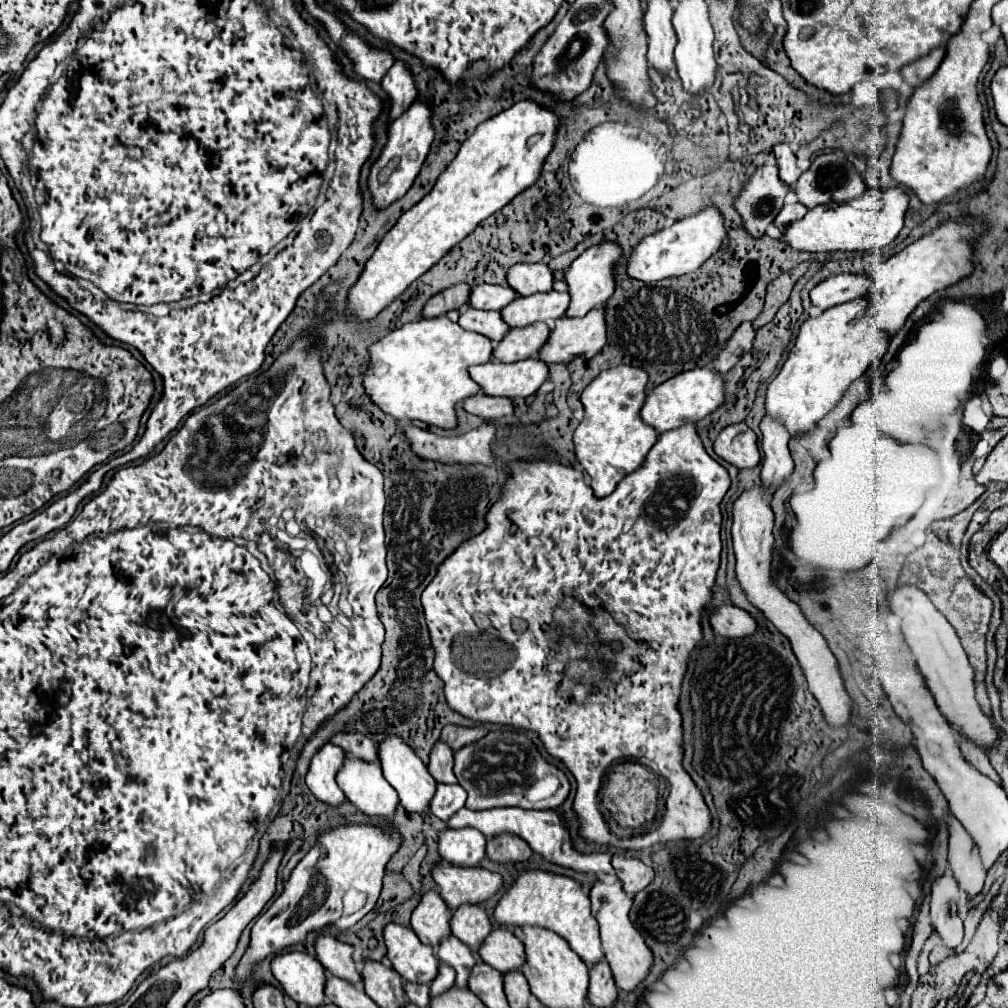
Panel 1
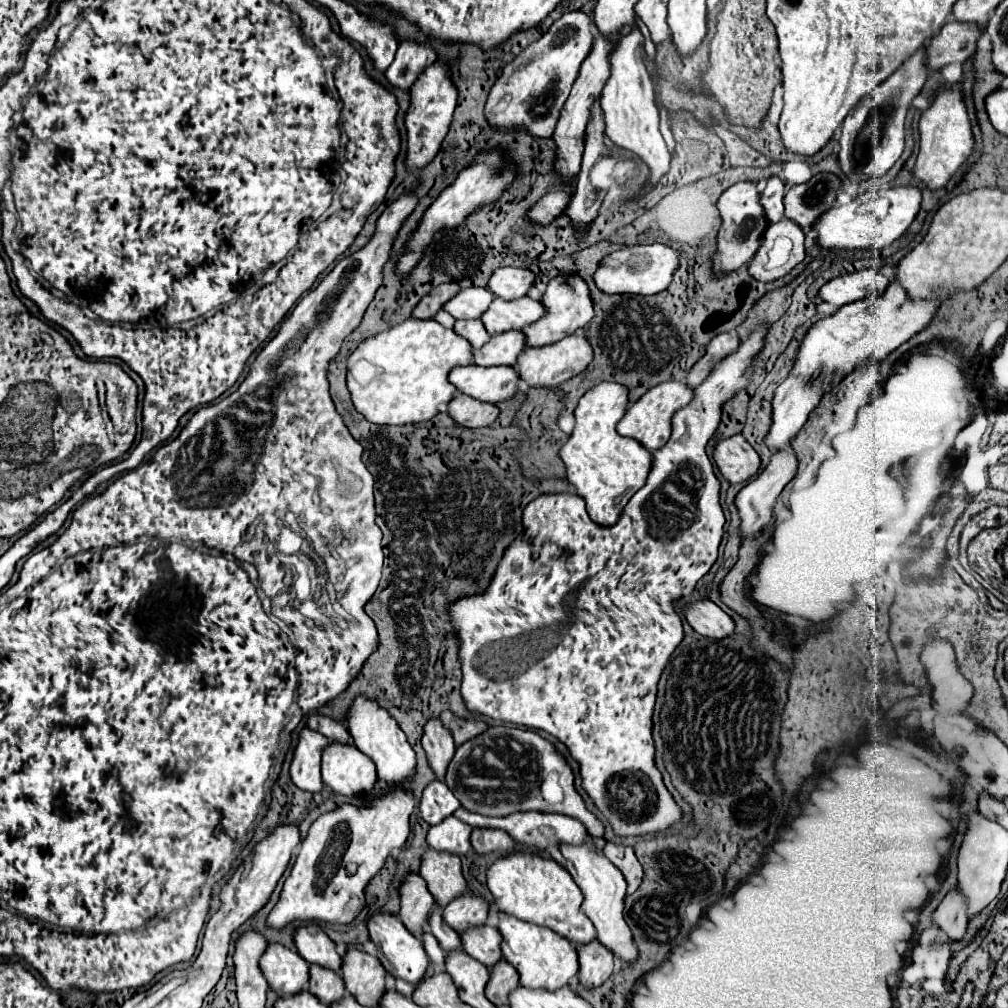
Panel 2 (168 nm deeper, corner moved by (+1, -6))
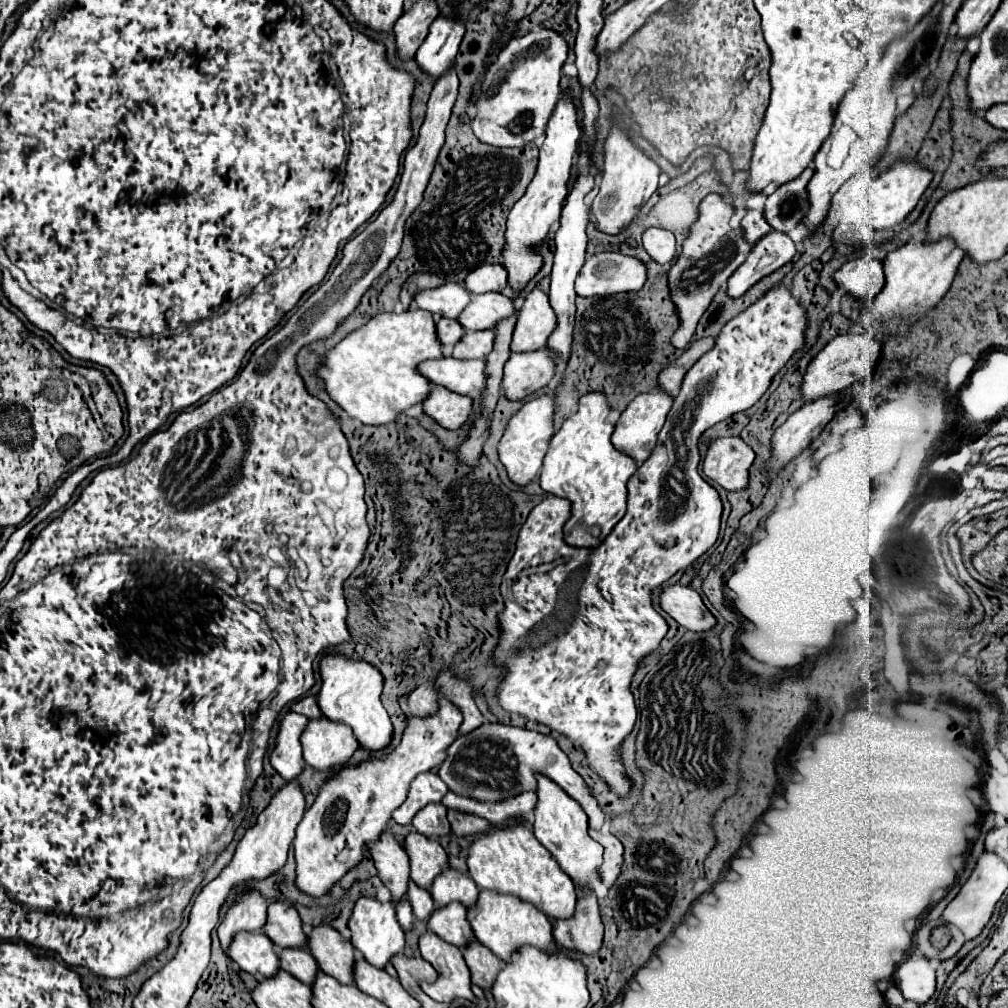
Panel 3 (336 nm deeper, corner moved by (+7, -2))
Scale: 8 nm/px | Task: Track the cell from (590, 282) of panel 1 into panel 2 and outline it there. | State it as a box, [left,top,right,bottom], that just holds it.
[523,275,593,347]

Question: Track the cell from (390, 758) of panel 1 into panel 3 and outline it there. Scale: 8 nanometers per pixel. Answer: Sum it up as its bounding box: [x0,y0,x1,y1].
[319,655,393,753]

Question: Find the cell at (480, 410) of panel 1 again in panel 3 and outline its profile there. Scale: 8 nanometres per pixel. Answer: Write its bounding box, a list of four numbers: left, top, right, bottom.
[423,385,473,429]

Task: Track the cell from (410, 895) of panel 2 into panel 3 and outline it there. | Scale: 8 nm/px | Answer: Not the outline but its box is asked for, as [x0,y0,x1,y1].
[371,833,409,903]

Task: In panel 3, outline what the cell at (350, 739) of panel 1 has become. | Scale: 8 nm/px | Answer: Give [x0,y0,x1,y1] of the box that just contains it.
[291,697,323,719]

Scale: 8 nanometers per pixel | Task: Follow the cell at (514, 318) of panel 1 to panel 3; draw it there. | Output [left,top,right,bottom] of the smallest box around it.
[459,293,515,331]

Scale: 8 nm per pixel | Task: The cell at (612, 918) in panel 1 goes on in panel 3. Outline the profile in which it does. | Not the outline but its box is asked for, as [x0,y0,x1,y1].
[535,777,603,893]

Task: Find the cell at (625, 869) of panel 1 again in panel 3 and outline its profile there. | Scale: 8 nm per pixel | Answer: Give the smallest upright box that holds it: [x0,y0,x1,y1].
[589,829,623,887]

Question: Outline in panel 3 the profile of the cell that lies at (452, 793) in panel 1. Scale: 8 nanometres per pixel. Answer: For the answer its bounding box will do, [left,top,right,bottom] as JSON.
[393,773,447,825]

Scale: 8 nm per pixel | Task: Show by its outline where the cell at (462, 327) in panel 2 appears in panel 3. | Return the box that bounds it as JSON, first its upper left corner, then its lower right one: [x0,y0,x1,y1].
[437,319,465,347]

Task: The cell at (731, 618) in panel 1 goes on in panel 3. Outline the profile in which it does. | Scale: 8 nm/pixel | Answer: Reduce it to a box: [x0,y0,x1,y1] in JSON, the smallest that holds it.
[661,587,717,631]

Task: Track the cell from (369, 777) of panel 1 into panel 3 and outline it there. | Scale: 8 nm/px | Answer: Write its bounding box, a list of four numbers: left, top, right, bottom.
[301,717,359,771]

